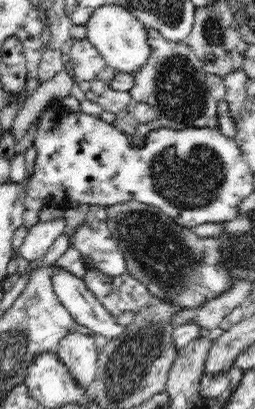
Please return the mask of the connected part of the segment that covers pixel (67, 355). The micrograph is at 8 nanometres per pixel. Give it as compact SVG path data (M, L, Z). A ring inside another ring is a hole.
M70 330L54 352L70 368L74 380L86 387L92 385L97 372L99 349L96 349L94 338L95 335Z

